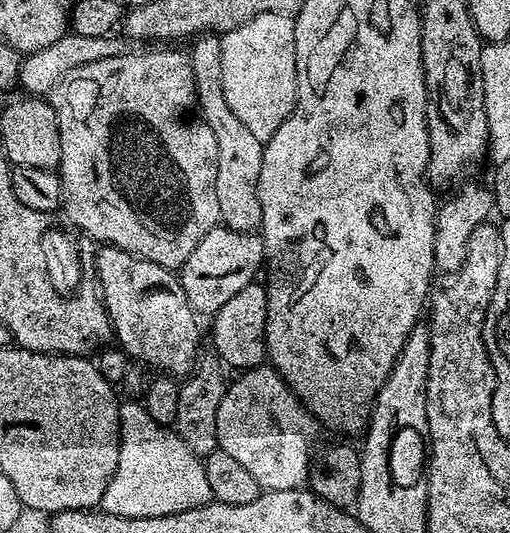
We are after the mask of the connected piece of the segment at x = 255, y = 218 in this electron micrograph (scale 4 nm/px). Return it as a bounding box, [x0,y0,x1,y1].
[187,34,263,232]

